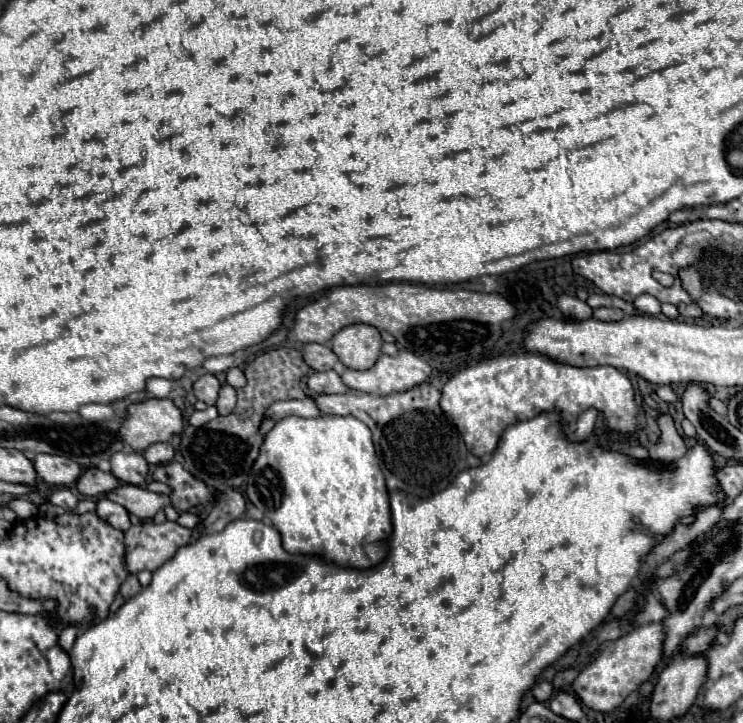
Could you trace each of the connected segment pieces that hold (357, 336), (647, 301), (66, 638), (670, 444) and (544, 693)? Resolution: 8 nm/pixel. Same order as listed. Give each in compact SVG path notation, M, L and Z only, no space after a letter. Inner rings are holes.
M349 325L331 339L331 349L349 369L369 369L381 355L381 335L371 325Z
M639 295L635 301L633 301L633 305L639 309L639 313L643 313L643 315L655 315L655 317L659 317L661 315L661 303L655 299L655 297L651 297L651 295Z
M67 625L61 633L59 633L59 645L63 651L69 651L75 643L75 637L77 637L77 627L73 625Z
M663 413L663 415L659 415L657 423L661 429L661 437L655 445L651 445L649 457L657 459L657 461L665 461L665 463L681 459L681 455L685 455L685 451L689 451L689 447L685 445L685 439L677 433L673 419Z
M541 679L541 681L535 683L535 687L533 687L533 697L535 697L537 701L549 701L549 699L553 697L553 693L555 693L555 689L553 689L553 685L551 685L547 679Z

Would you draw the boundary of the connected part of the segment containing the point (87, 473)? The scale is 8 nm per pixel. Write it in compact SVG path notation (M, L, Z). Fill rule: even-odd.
M97 467L85 469L77 481L79 493L83 493L87 497L97 497L103 493L109 493L109 491L117 489L119 485L121 485L121 481L111 471L101 471Z

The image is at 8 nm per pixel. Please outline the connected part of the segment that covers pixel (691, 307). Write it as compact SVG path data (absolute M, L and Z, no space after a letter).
M679 303L679 305L677 305L677 309L679 309L679 313L681 313L683 317L689 317L689 319L697 319L697 317L701 317L701 315L703 315L703 311L699 309L699 305L697 305L697 303L689 303L689 305Z

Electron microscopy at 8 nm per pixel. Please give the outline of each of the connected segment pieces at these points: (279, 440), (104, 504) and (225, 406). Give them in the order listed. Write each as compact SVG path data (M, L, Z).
M285 417L265 435L261 453L247 479L251 503L265 513L283 537L285 551L297 555L317 555L327 563L367 569L379 565L393 533L389 493L385 477L377 467L371 431L355 417Z
M101 499L97 501L97 509L99 517L103 517L105 521L109 521L113 527L121 529L121 531L127 531L131 527L131 521L129 521L129 513L125 511L125 507L121 507L119 503L113 503L111 499Z
M223 385L221 391L219 391L219 401L215 405L217 411L219 411L219 415L229 415L229 411L233 411L235 403L237 403L235 389L231 385Z

